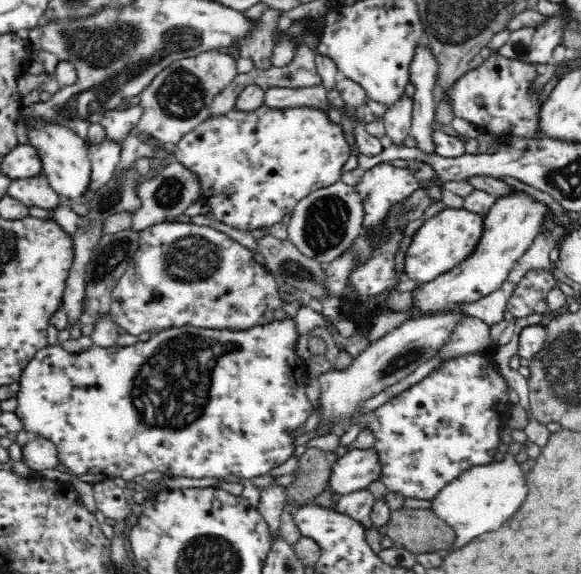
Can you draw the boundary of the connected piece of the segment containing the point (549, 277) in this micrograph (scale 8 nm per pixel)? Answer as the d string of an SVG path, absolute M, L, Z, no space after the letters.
M550 261L548 267L530 268L519 280L509 297L506 310L513 314L514 318L527 318L533 314L539 316L549 313L549 301L547 296L551 290L559 289L561 280L555 276L551 268L555 270L557 265Z

